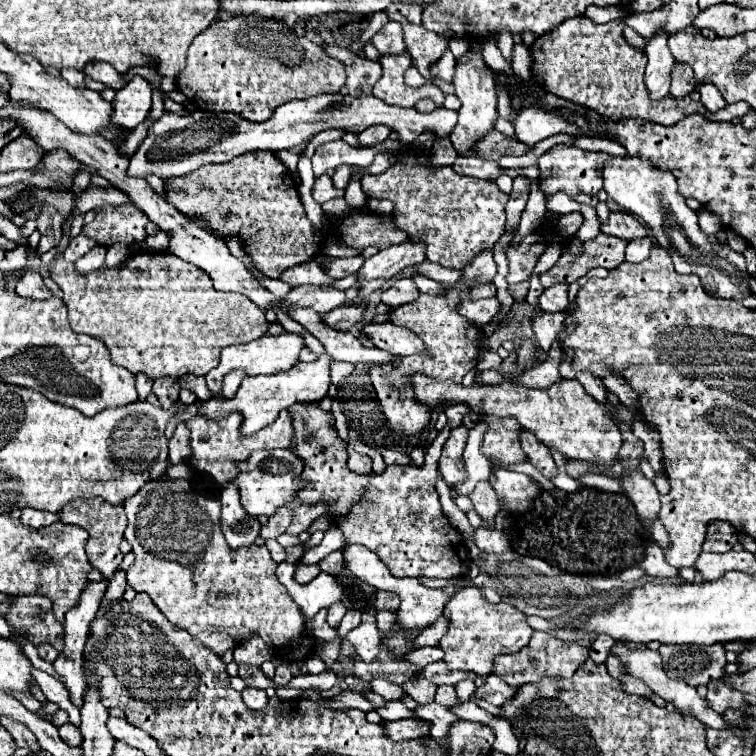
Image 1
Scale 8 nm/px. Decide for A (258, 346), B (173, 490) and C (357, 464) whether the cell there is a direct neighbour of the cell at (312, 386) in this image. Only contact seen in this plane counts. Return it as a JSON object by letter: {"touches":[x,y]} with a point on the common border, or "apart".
{"A":{"touches":[272,373]},"B":"apart","C":"apart"}

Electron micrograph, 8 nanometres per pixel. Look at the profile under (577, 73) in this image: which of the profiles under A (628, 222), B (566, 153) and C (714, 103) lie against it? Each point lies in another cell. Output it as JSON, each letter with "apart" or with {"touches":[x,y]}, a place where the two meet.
{"A":"apart","B":"apart","C":{"touches":[711,111]}}

